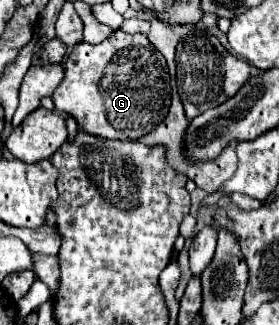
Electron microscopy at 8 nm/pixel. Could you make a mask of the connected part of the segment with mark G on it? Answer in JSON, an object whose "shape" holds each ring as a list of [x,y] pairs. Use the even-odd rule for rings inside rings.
{"shape":[[[113,32],[107,40],[93,46],[87,42],[79,42],[65,60],[65,76],[63,82],[53,92],[55,108],[77,120],[79,130],[105,138],[105,140],[137,140],[151,132],[159,122],[167,116],[167,108],[171,104],[171,86],[165,58],[149,44],[145,34],[125,34]]]}

